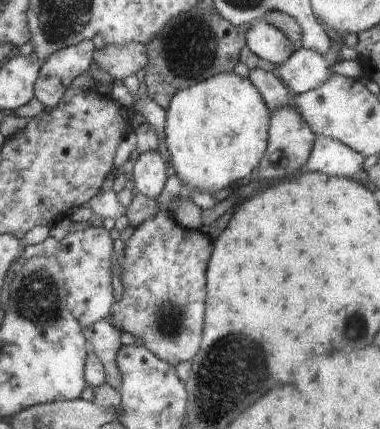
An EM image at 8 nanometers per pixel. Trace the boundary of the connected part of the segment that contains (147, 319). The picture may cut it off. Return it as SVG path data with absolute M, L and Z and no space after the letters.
M150 97L138 98L134 111L140 113L149 125L154 127L154 133L158 137L157 151L162 155L164 161L168 163L168 178L164 191L156 197L160 209L148 217L144 223L133 230L130 230L124 237L124 255L120 259L121 276L124 294L120 301L114 302L111 307L111 315L108 319L111 324L120 331L132 333L135 339L142 339L142 345L150 350L156 357L168 362L176 367L182 362L192 362L194 355L200 349L200 339L202 339L202 329L204 329L204 299L206 299L206 263L212 251L212 243L206 235L194 229L185 229L176 223L170 205L176 197L181 197L185 193L184 185L175 175L176 171L172 166L168 144L166 144L166 115L162 107L159 107Z

